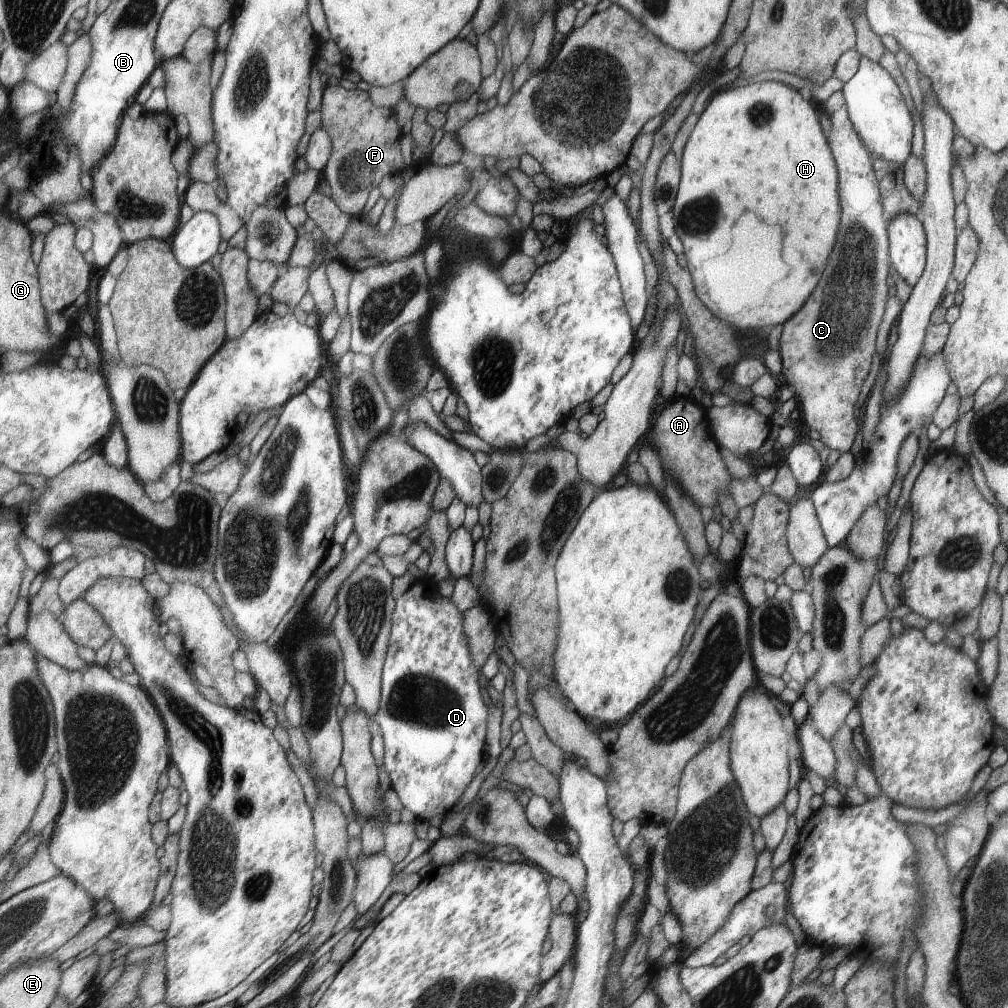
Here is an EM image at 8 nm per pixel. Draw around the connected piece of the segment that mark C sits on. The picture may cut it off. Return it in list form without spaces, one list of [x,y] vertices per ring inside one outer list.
[[[847,120],[841,128],[829,130],[827,142],[834,154],[837,167],[839,203],[842,206],[842,222],[839,222],[837,241],[831,250],[831,258],[827,260],[827,270],[823,270],[823,282],[815,286],[814,292],[800,310],[789,320],[783,322],[783,331],[779,338],[779,355],[781,355],[781,371],[783,384],[792,387],[794,397],[799,401],[799,411],[803,415],[805,425],[816,431],[819,440],[830,450],[839,453],[850,451],[855,434],[857,420],[853,416],[855,400],[859,394],[859,386],[869,372],[871,356],[875,350],[875,332],[881,322],[881,314],[887,300],[887,228],[883,220],[883,208],[877,190],[878,180],[873,175],[869,152],[859,139],[855,128]]]

